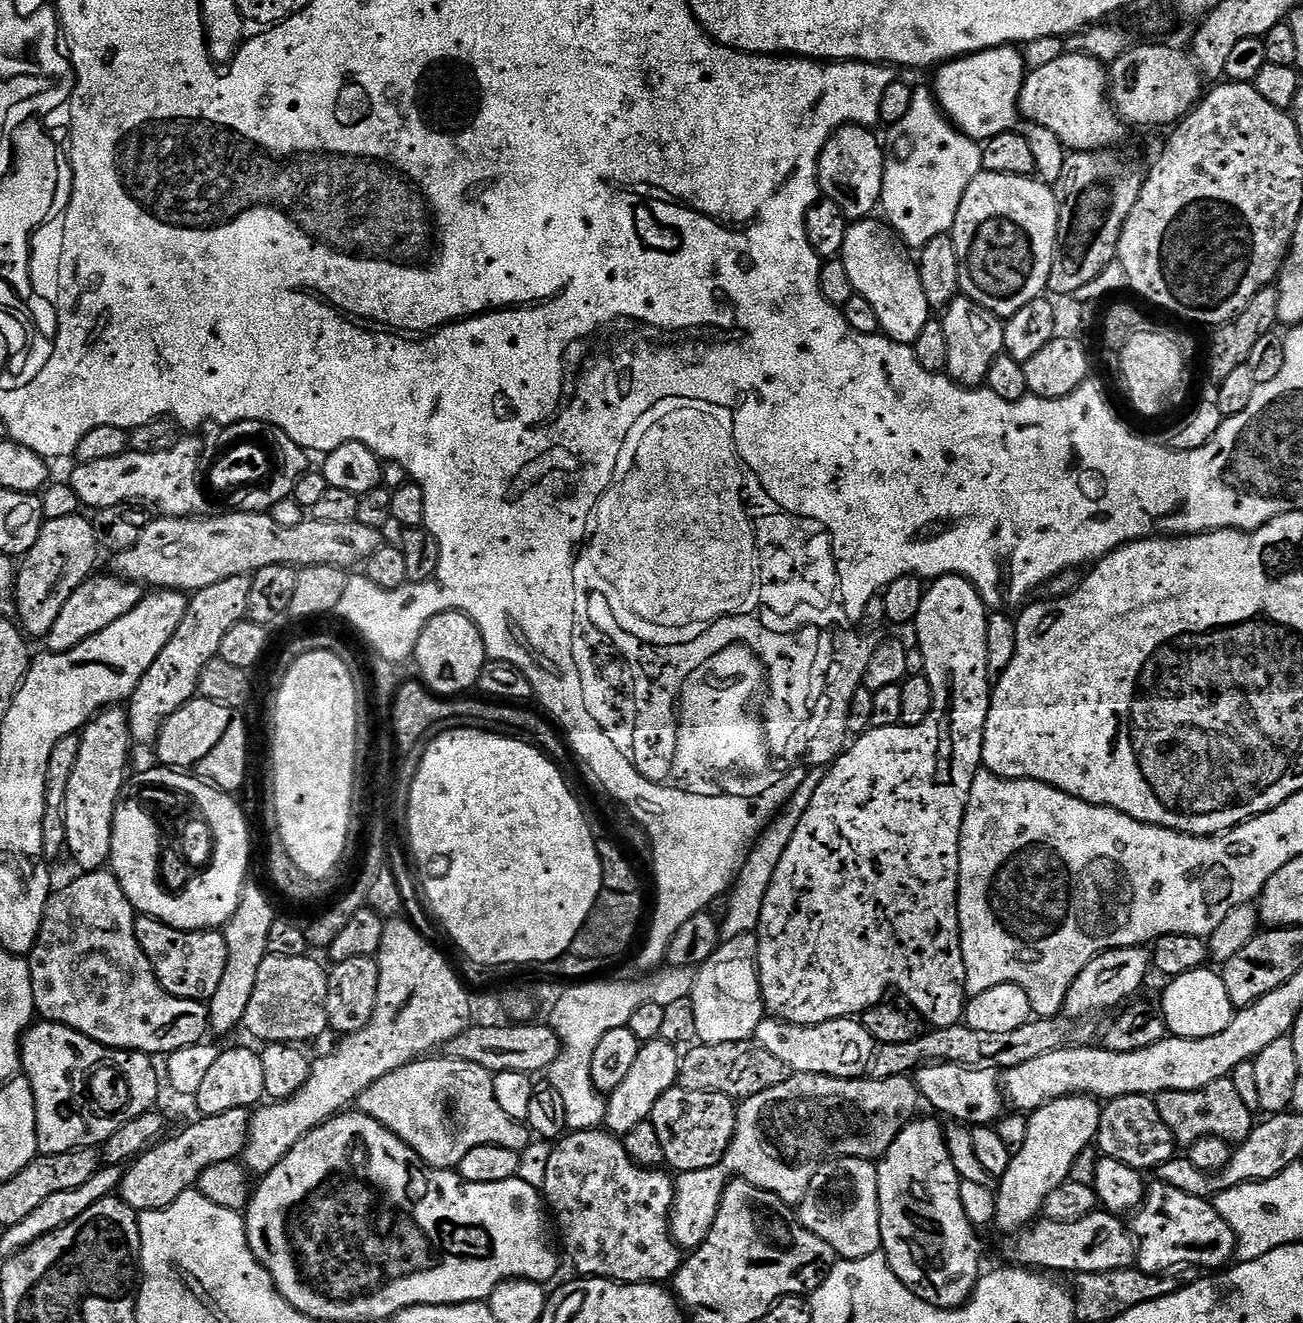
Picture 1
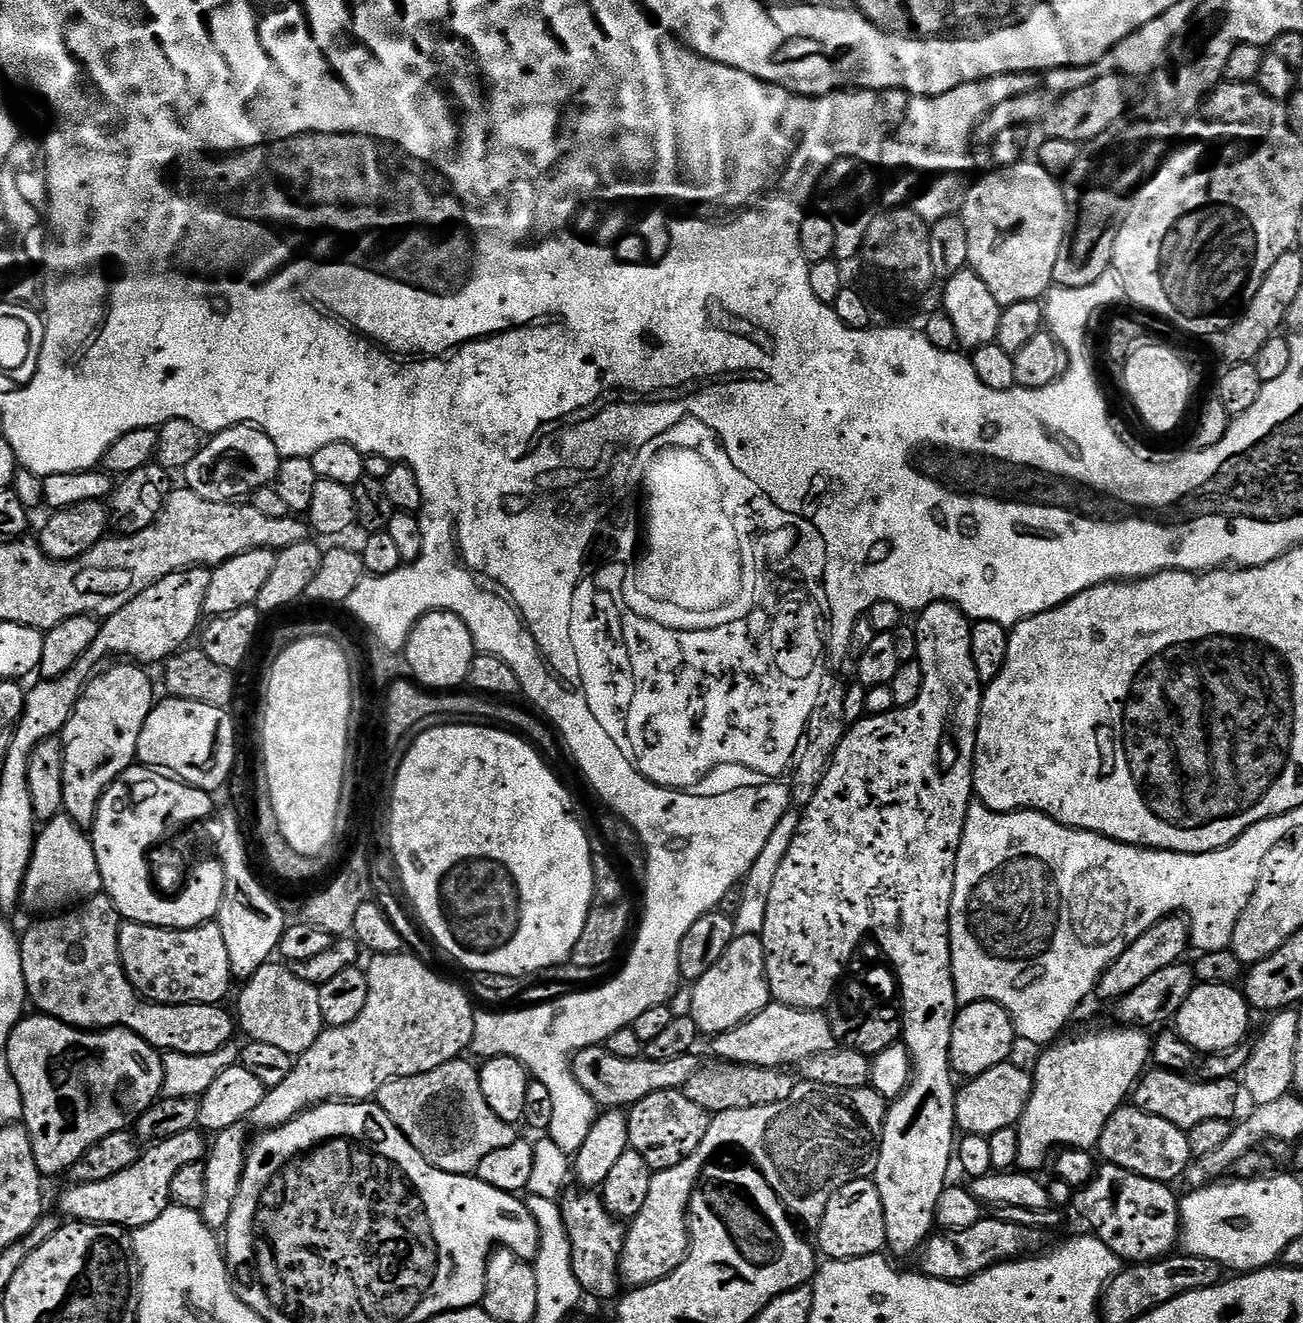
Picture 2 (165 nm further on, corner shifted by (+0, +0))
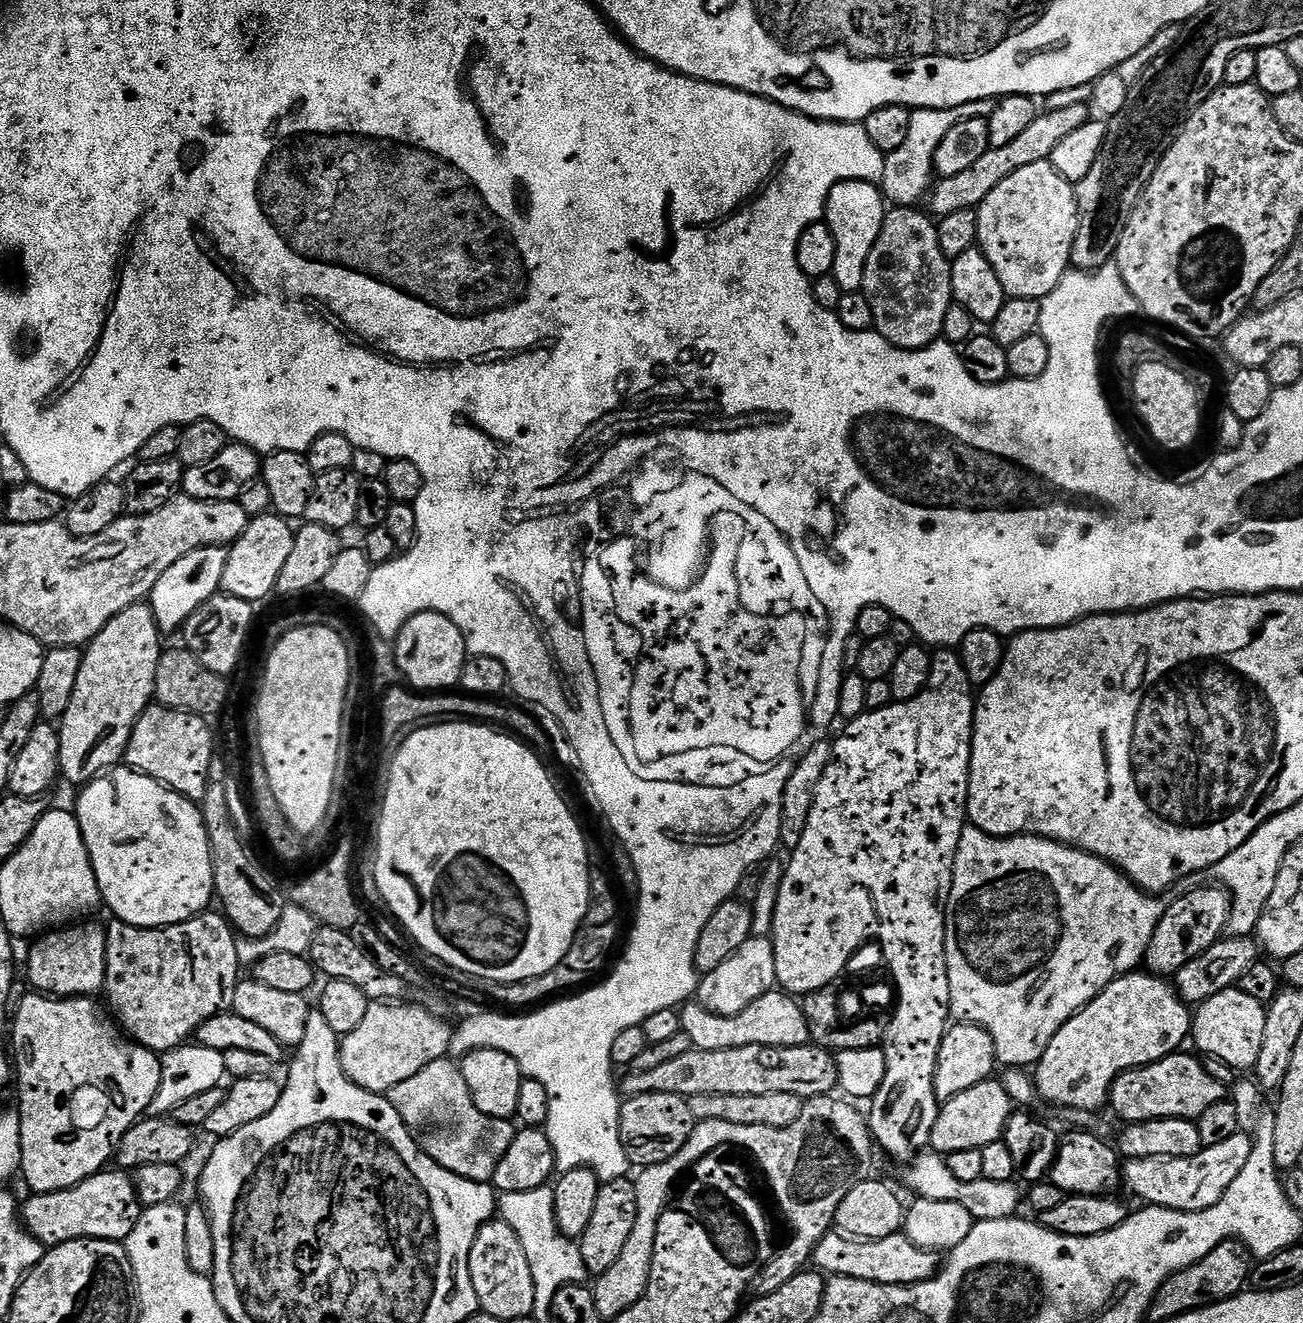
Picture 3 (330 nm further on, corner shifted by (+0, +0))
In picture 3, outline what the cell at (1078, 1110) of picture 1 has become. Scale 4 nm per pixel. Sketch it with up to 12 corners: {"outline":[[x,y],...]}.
{"outline":[[1120,976],[1054,1034],[1039,1099],[1096,1112],[1170,1056],[1193,1013],[1167,979]]}

